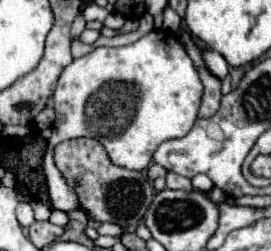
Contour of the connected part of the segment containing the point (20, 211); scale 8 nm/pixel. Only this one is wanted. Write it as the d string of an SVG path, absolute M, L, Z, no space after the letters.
M19 203L17 205L17 221L21 225L31 225L35 219L33 219L33 209L29 203Z

